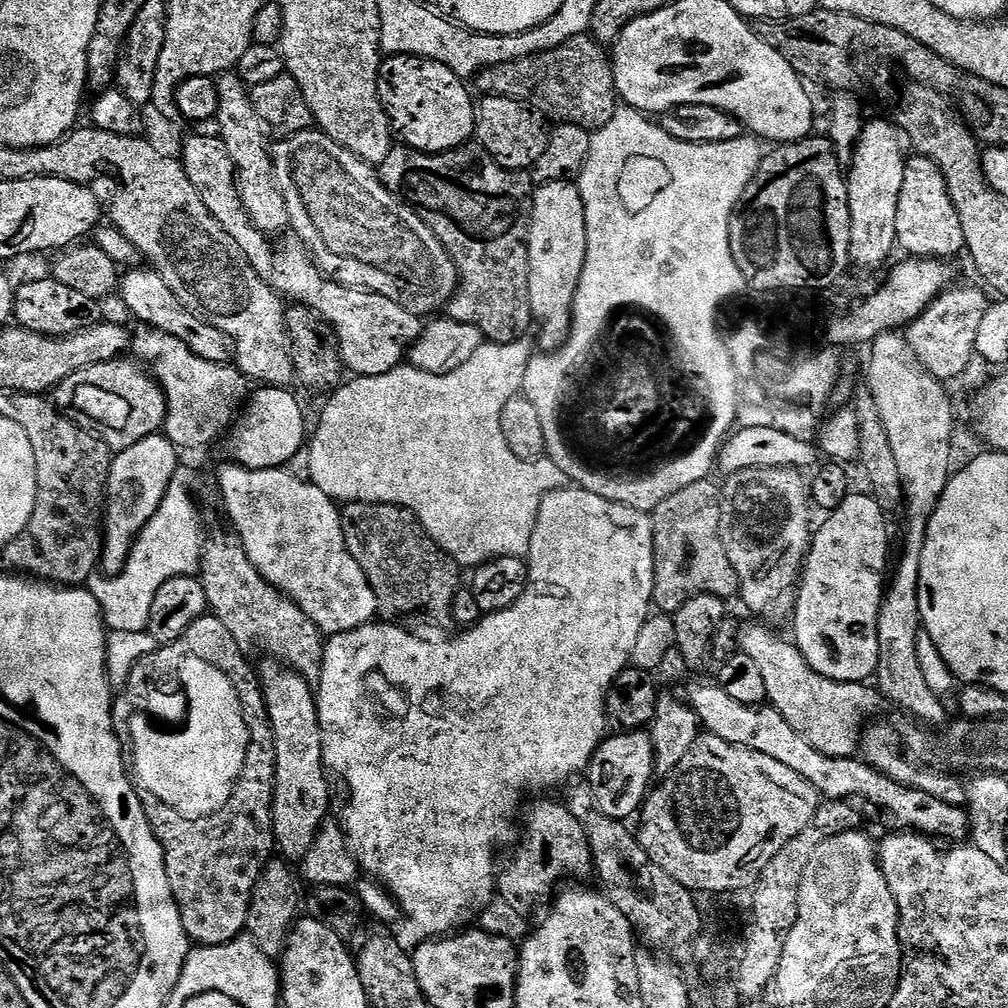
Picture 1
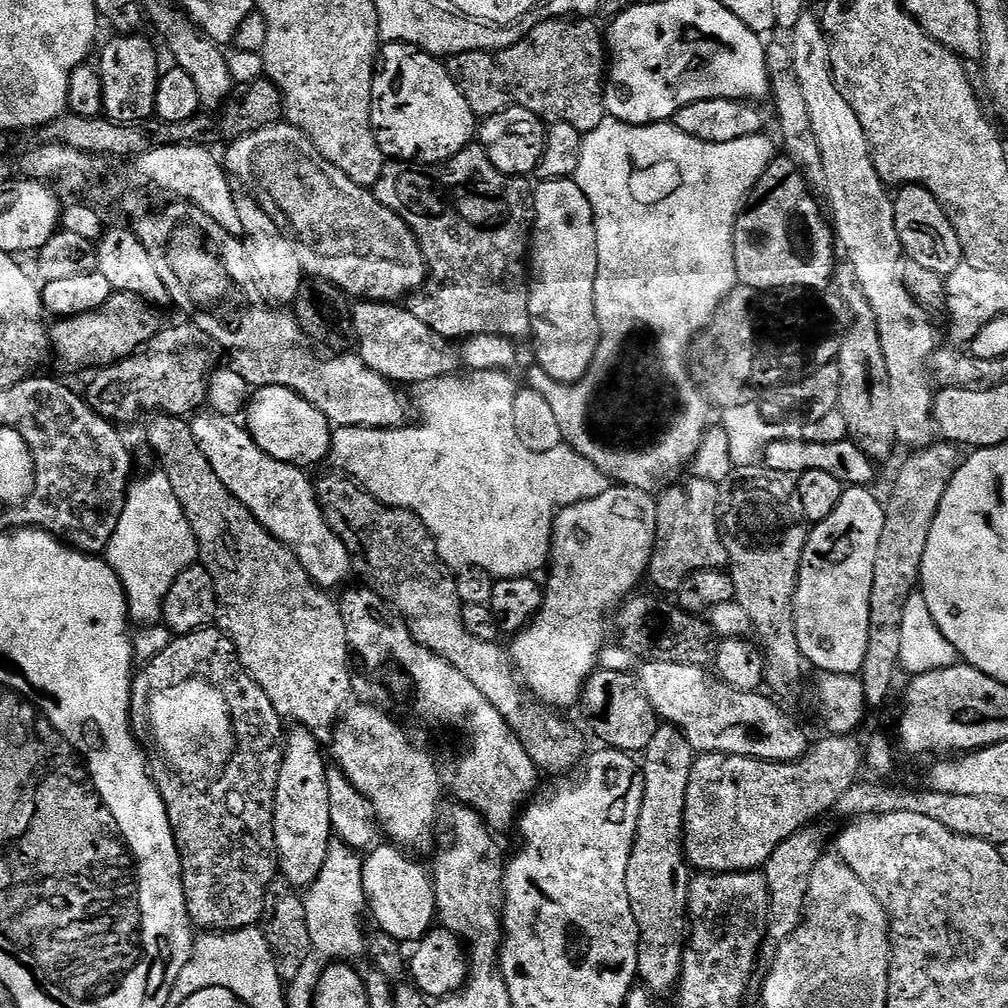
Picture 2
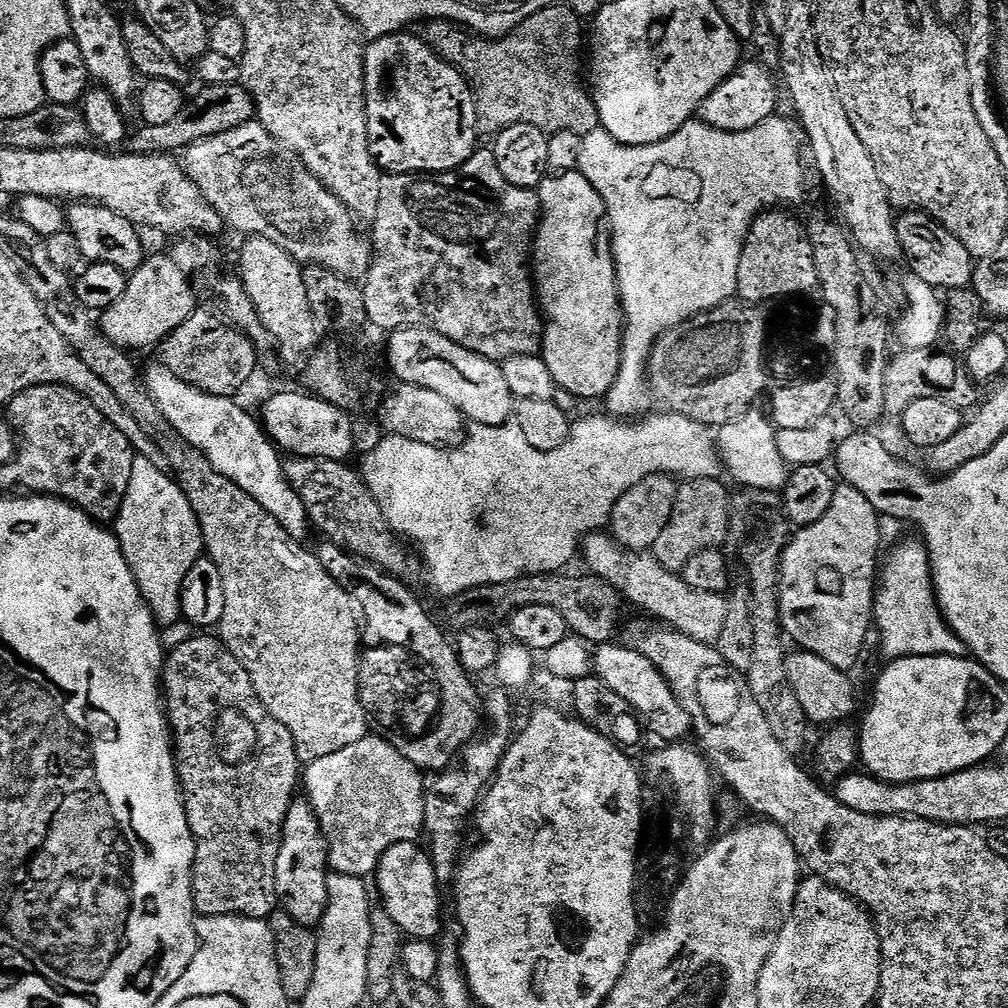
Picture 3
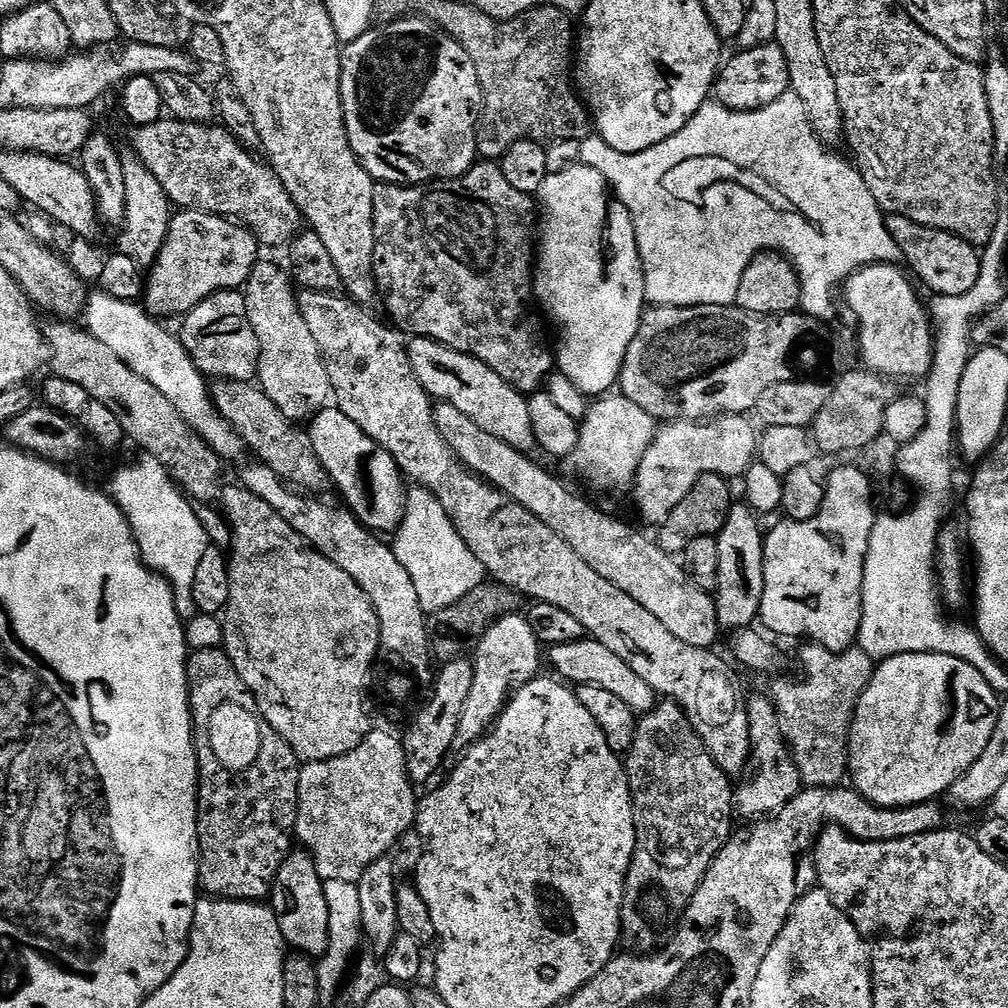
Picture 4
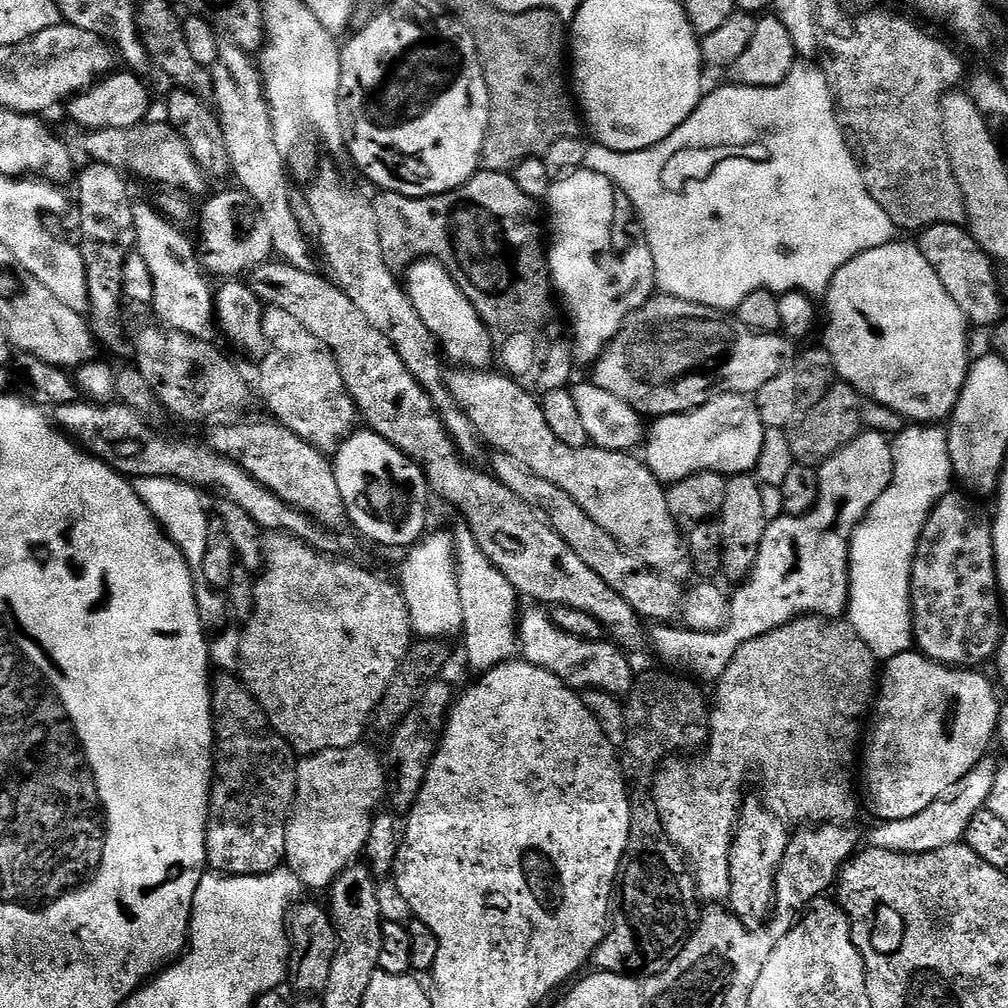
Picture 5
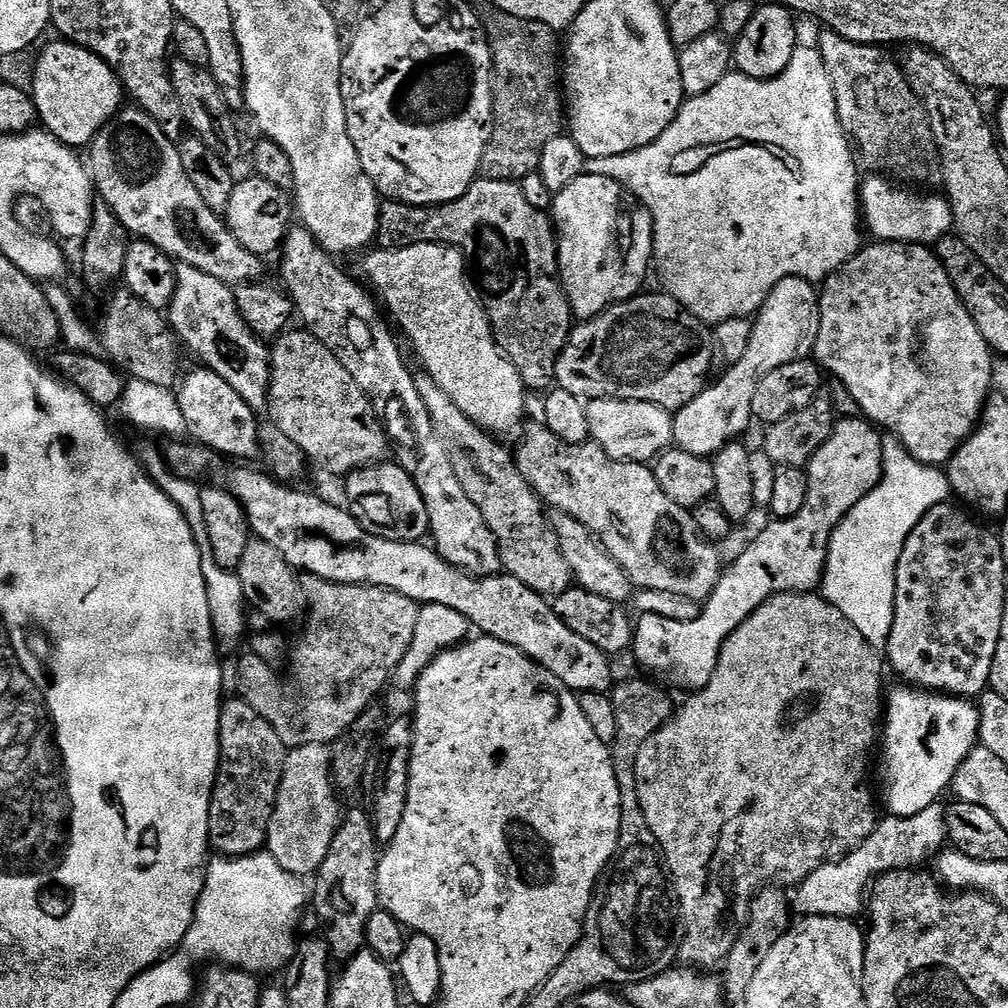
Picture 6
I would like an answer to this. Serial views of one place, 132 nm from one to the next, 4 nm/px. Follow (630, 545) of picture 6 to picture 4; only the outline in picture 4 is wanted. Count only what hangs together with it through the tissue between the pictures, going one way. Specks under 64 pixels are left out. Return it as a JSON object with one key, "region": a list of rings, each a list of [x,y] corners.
{"region":[[[425,336],[411,337],[406,347],[414,374],[433,401],[454,406],[462,410],[462,414],[470,414],[470,418],[474,418],[482,430],[494,434],[494,438],[502,438],[502,442],[514,446],[514,450],[528,454],[533,451],[531,448],[537,447],[525,393],[498,378],[490,366],[470,354],[462,354]]]}

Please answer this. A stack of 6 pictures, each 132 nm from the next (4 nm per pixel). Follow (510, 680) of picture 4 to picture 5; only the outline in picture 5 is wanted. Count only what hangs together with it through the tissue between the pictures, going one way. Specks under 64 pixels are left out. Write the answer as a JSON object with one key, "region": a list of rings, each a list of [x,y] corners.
{"region":[[[460,522],[457,525],[456,529],[451,529],[450,535],[456,559],[458,598],[462,598],[464,652],[468,655],[469,666],[476,674],[483,674],[499,664],[517,659],[520,651],[516,612],[518,593],[514,586],[510,586],[510,578],[506,578],[506,574],[482,554],[482,546],[478,546],[467,524]]]}

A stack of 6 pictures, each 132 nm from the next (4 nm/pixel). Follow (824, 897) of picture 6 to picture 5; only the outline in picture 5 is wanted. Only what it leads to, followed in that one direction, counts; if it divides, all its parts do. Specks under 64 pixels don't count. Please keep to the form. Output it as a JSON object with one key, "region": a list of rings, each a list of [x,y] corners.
{"region":[[[985,758],[970,770],[946,794],[934,798],[922,814],[914,814],[914,818],[902,818],[901,820],[885,820],[877,823],[872,832],[871,847],[890,850],[891,852],[905,852],[906,854],[922,854],[930,850],[940,850],[942,846],[958,844],[963,841],[966,834],[966,826],[970,826],[970,818],[974,814],[985,811],[990,789],[994,786],[994,774],[996,773],[997,761]]]}

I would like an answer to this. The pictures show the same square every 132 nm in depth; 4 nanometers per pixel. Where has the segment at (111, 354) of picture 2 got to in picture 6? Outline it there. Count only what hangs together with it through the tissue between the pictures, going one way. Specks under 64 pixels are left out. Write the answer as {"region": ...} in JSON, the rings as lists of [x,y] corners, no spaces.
{"region":[[[248,174],[245,180],[237,179],[226,209],[228,228],[236,235],[238,242],[250,250],[250,254],[261,258],[268,258],[271,252],[272,255],[279,253],[293,223],[292,216],[294,220],[293,197],[285,189],[274,186],[274,182],[255,174]]]}

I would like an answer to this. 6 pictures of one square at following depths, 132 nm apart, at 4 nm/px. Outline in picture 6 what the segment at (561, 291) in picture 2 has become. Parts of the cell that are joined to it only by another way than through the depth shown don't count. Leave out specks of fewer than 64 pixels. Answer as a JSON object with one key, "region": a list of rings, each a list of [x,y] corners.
{"region":[[[585,174],[583,176],[579,176],[579,178],[577,178],[577,180],[575,180],[574,182],[570,182],[570,186],[566,186],[566,190],[562,190],[561,192],[555,193],[555,196],[554,196],[554,199],[552,202],[552,207],[550,209],[550,219],[551,219],[554,227],[555,227],[555,230],[556,230],[556,254],[560,261],[560,271],[559,271],[558,275],[559,275],[561,284],[563,284],[563,286],[564,286],[564,293],[567,294],[568,301],[570,302],[570,306],[572,307],[573,317],[575,317],[575,319],[577,321],[592,320],[598,314],[602,314],[603,312],[605,312],[606,309],[608,309],[608,307],[611,304],[620,304],[624,300],[629,300],[631,298],[631,296],[641,295],[643,288],[640,288],[640,287],[643,286],[644,279],[646,279],[648,276],[648,268],[649,268],[649,272],[650,272],[650,265],[653,263],[653,260],[654,260],[654,257],[652,254],[652,215],[649,214],[649,212],[646,209],[644,209],[643,204],[641,204],[640,201],[637,200],[636,197],[632,195],[632,193],[626,191],[623,188],[623,186],[621,184],[619,184],[619,182],[617,182],[616,180],[610,179],[610,177],[608,177],[608,176],[594,176],[591,174]]]}

